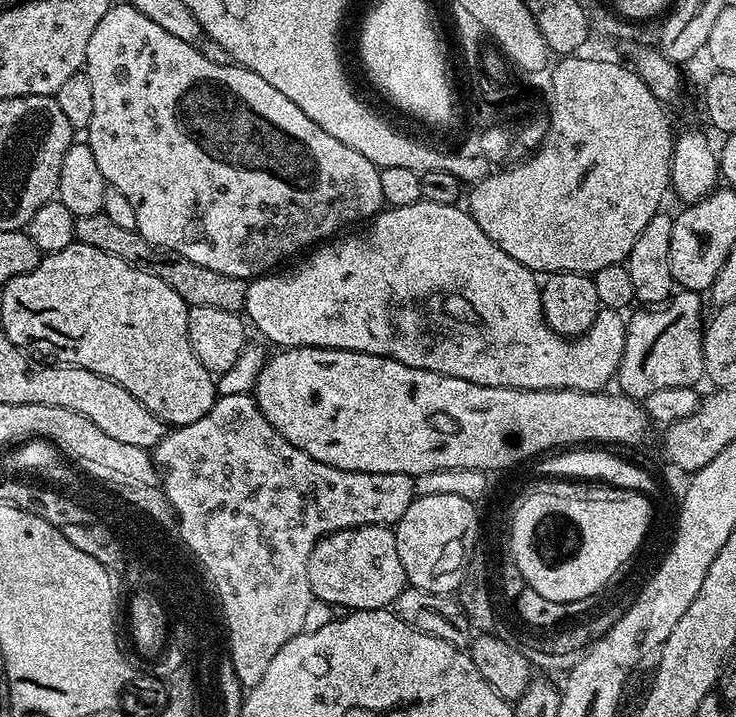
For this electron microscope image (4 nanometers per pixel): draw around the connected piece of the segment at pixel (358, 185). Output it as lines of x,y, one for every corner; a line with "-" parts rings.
128,2
117,3
104,15
102,22
94,26
94,34
90,34
90,46
86,46
84,68
90,78
90,86
94,86
94,115
86,130
86,143
94,154
94,162
98,162
98,170
102,170
102,178
108,183
108,187
121,192
130,202
134,209
136,231
142,234
142,238
146,238
146,242
154,242
166,250
174,250
182,254
182,258
198,262
198,266
210,266
210,270
218,270
218,274
251,282
257,276
266,276
279,269
283,260
296,255
299,257
305,250
343,233
347,224
356,224
359,220
371,221
385,207
380,169
375,164
362,158
358,150
350,150
346,142
338,142
338,138
326,134
326,130
322,130
318,122
310,122
310,118
306,118
306,114
302,114
302,110
298,110
298,106
294,106
294,102
290,102
286,94
274,90
274,86
258,78
258,74
232,62
219,64
218,61
203,56
200,50
195,44
187,44
182,42
182,38
174,38
174,34
162,30
158,22
150,22
146,14
142,14

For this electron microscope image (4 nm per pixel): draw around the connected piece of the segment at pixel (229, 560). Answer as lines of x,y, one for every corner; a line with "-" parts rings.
243,392
242,394
230,394
229,396
220,396
210,406
210,410
206,414
202,414
202,418
198,418
198,422
190,422
189,424
181,424
173,427
171,430
165,431
162,442
158,442
158,446
154,450
154,459
159,465
162,472
162,491
165,494
165,498
169,500
170,506
176,512
176,522
178,525
178,536
184,539
184,544
193,552
194,555
200,559
200,564
205,568
203,571
209,580
212,581
214,587
216,587
216,595
220,601
220,610
222,613
222,624
226,629
226,641
228,640
228,652
227,655
230,657
230,661
233,666
233,672
237,676
237,680
240,683
241,689
247,690
258,686
258,682
262,682
262,677
266,675
266,666
270,666
270,658
274,658
274,654
278,654
278,650
282,650
282,646
286,646
286,642
290,642
290,638
297,636
299,632
304,631
304,623
306,622
306,609
309,608
310,602
312,601
313,594
310,590
310,578
308,577
308,559
310,554
314,550
314,546
323,536
329,536
331,532
337,532
343,528
357,528
358,526
364,526
366,524
383,524
385,526
395,526
398,521
402,518
402,514
406,514
406,506
410,506
410,502
415,500
416,485
413,477
407,476
406,474
378,474
377,472
351,472
350,470
342,470
341,468
335,468
330,466
326,462
318,462
318,458
310,458
310,454
306,454
306,450
302,450
298,446
294,446
286,438
282,436
270,424
267,418
262,414
260,407
256,405
255,395

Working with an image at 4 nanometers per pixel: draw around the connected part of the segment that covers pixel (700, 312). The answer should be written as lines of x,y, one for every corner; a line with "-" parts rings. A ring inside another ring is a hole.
673,291
670,299
656,307
641,307
627,317
626,342
614,377
614,384
623,395
641,402
654,390
666,386
699,385
704,375
704,330
706,312
701,293

